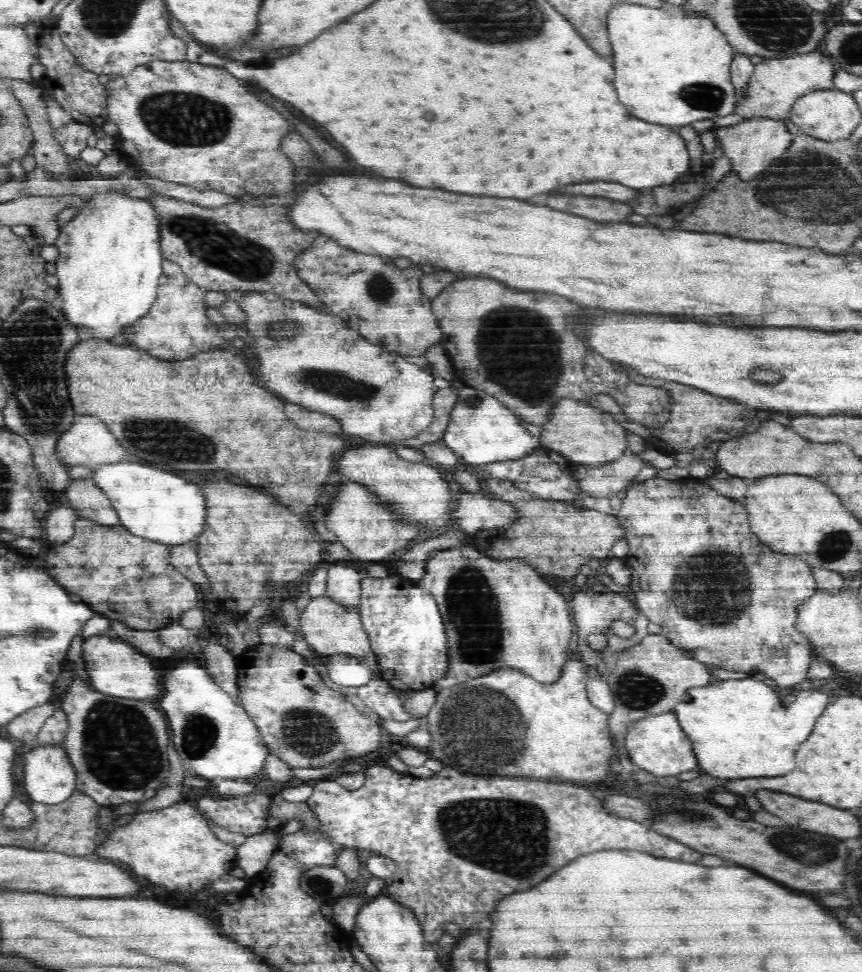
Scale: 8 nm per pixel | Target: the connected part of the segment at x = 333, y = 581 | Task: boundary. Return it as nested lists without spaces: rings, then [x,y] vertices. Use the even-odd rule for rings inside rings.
[[[334,561],[327,564],[325,594],[342,603],[356,603],[360,600],[360,580],[362,573],[353,568]]]

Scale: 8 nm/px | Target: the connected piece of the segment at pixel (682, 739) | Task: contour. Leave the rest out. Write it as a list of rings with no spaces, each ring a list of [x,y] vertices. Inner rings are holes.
[[[674,710],[650,714],[642,720],[633,722],[625,736],[625,751],[634,765],[652,775],[679,775],[681,772],[697,768],[692,741],[681,727],[681,722]]]

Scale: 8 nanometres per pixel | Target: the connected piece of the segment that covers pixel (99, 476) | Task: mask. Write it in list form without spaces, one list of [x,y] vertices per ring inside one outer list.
[[[119,462],[94,471],[92,481],[105,490],[130,532],[166,545],[188,543],[205,532],[207,508],[198,484],[142,462]]]

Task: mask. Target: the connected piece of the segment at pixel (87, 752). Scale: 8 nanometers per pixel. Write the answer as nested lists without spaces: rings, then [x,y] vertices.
[[[72,662],[72,672],[74,672],[74,678],[70,682],[70,686],[64,694],[64,698],[59,698],[59,704],[67,712],[69,727],[66,731],[65,737],[63,738],[63,746],[66,749],[69,759],[73,762],[77,777],[75,780],[75,786],[80,787],[81,790],[89,791],[94,798],[100,803],[100,805],[120,805],[126,801],[139,801],[143,802],[145,799],[152,798],[155,792],[158,791],[162,784],[166,784],[166,778],[170,772],[170,763],[168,761],[168,742],[170,742],[168,724],[162,712],[157,706],[149,699],[142,698],[126,698],[126,697],[115,697],[111,694],[106,694],[100,691],[90,690],[88,686],[82,680],[82,676],[78,674],[76,668],[74,668],[74,662]]]

